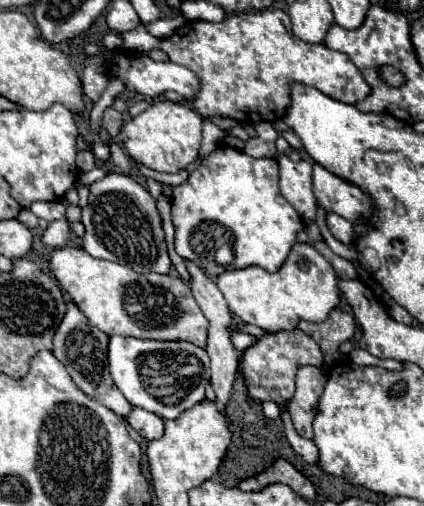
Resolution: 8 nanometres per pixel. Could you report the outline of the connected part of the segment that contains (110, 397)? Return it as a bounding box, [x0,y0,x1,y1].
[52,302,132,416]

